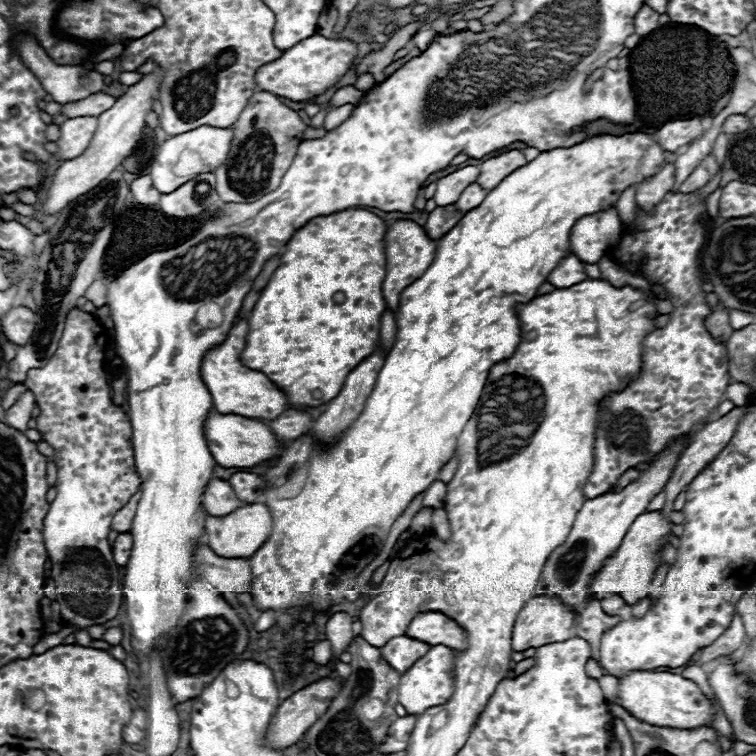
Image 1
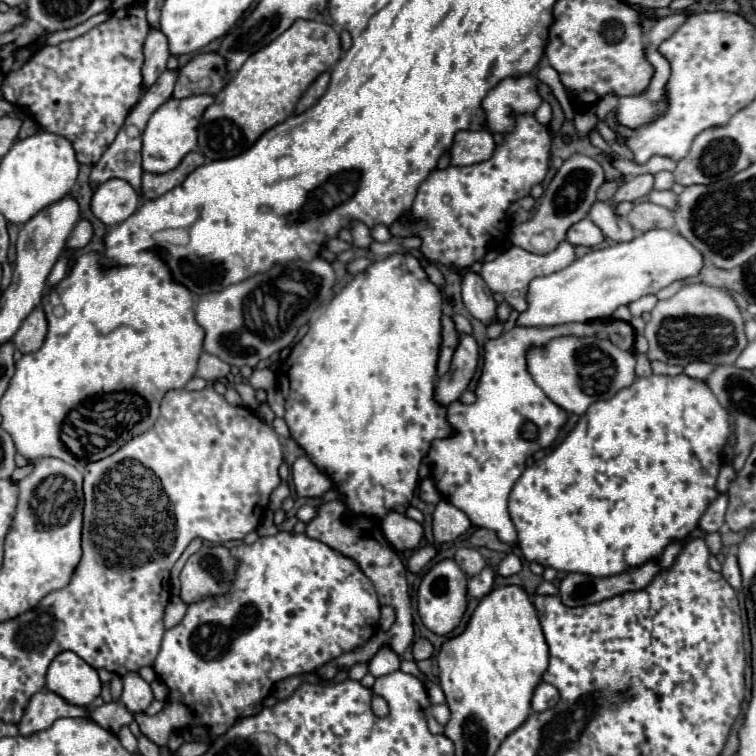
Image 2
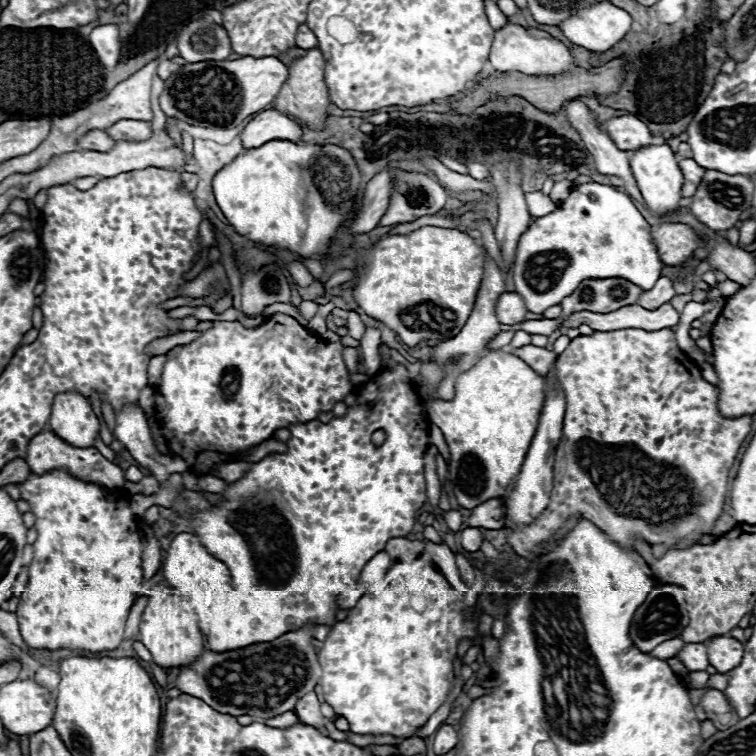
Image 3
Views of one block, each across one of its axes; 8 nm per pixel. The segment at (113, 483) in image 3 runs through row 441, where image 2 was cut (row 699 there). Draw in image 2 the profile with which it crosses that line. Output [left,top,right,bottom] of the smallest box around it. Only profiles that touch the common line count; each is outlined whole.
[18,690,86,736]

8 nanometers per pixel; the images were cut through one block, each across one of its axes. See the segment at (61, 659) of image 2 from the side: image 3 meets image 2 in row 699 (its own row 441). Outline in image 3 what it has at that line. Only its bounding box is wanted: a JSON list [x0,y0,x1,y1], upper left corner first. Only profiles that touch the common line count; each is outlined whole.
[48,392,98,448]

